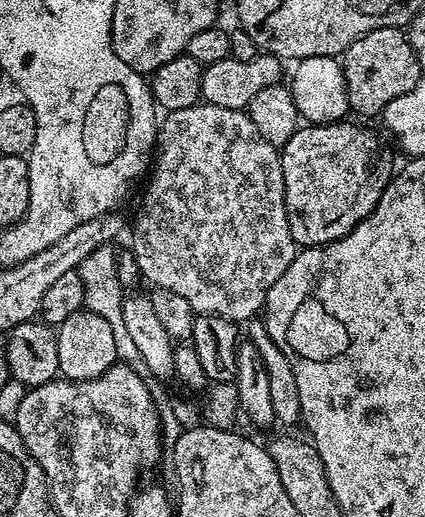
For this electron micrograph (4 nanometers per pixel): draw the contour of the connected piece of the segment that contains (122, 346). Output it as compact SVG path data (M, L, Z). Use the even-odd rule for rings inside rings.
M102 245L96 251L90 253L88 258L84 259L80 266L77 267L77 273L82 279L84 308L90 312L102 316L106 323L110 324L113 332L114 347L117 358L123 363L128 364L139 378L143 379L150 393L150 397L154 400L156 410L159 413L160 419L160 434L161 434L161 457L159 464L166 471L174 470L174 447L177 445L178 439L181 437L184 430L184 423L181 423L174 406L170 405L167 393L164 391L165 384L157 380L156 377L150 375L149 367L142 361L138 355L138 347L131 340L131 334L127 333L127 328L123 322L122 303L124 302L125 292L116 272L116 251L113 246Z

